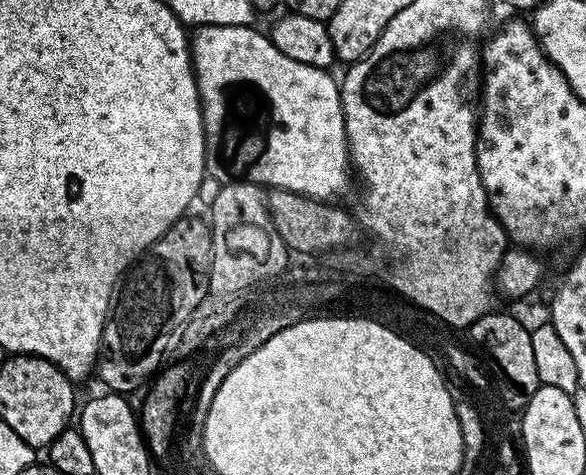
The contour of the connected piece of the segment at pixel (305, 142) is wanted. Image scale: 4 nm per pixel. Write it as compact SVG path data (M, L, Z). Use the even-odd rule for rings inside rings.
M202 25L191 34L192 74L196 77L196 86L200 96L200 114L204 124L204 167L209 178L216 183L229 181L249 181L252 185L267 187L269 190L285 189L294 191L303 197L313 197L316 201L327 201L328 193L346 191L354 181L354 170L348 156L348 136L344 126L344 112L340 102L340 86L337 78L331 77L328 69L310 67L306 63L298 63L298 59L290 59L290 55L282 55L278 47L274 47L271 36L267 32L259 33L252 25Z

